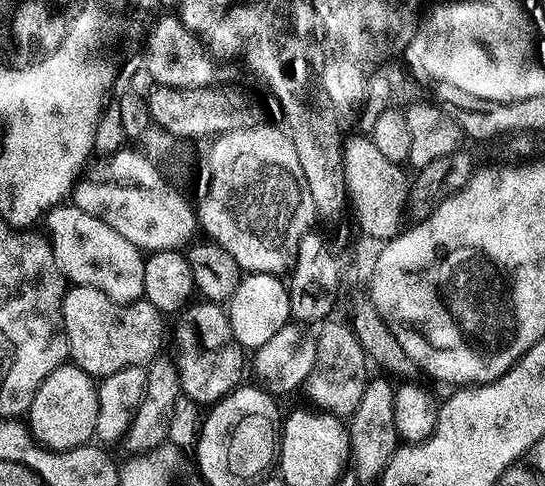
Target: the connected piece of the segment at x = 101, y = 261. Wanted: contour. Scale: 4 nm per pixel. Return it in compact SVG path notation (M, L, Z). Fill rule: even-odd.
M74 203L56 205L46 214L46 232L49 234L59 270L71 285L97 287L114 301L137 301L143 297L144 254L133 243L126 241L113 227L103 225L101 219L81 211Z

